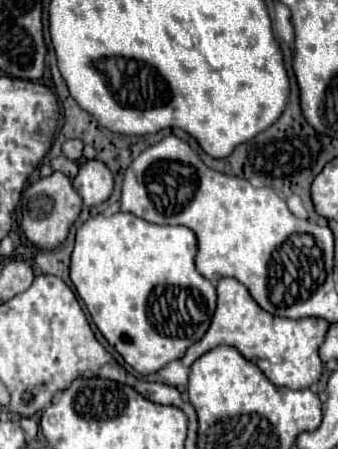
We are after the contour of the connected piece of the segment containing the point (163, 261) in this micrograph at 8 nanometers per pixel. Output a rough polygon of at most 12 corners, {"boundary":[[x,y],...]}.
{"boundary":[[135,214],[75,234],[69,278],[151,374],[203,338],[197,238]]}

